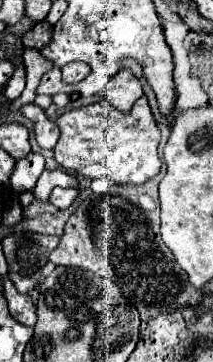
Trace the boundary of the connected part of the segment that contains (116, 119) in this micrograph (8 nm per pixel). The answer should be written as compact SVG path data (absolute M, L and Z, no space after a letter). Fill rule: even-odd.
M144 95L134 103L134 109L130 113L118 111L104 99L82 109L66 111L58 119L58 127L60 139L54 147L54 157L66 171L76 171L90 179L110 177L116 183L134 185L146 183L160 171L160 129Z

